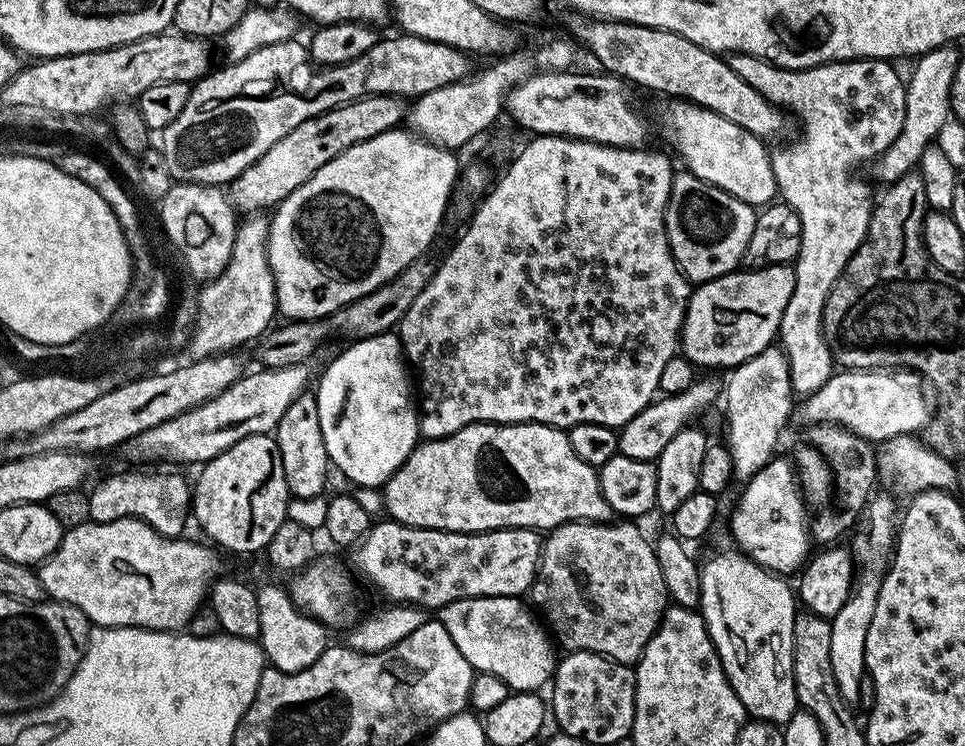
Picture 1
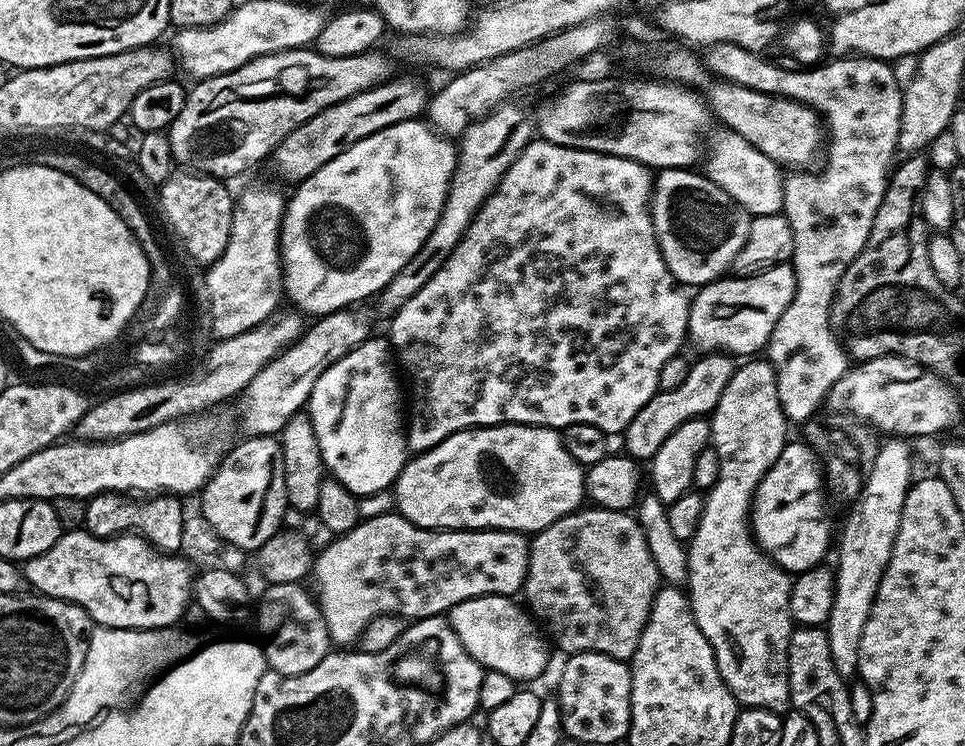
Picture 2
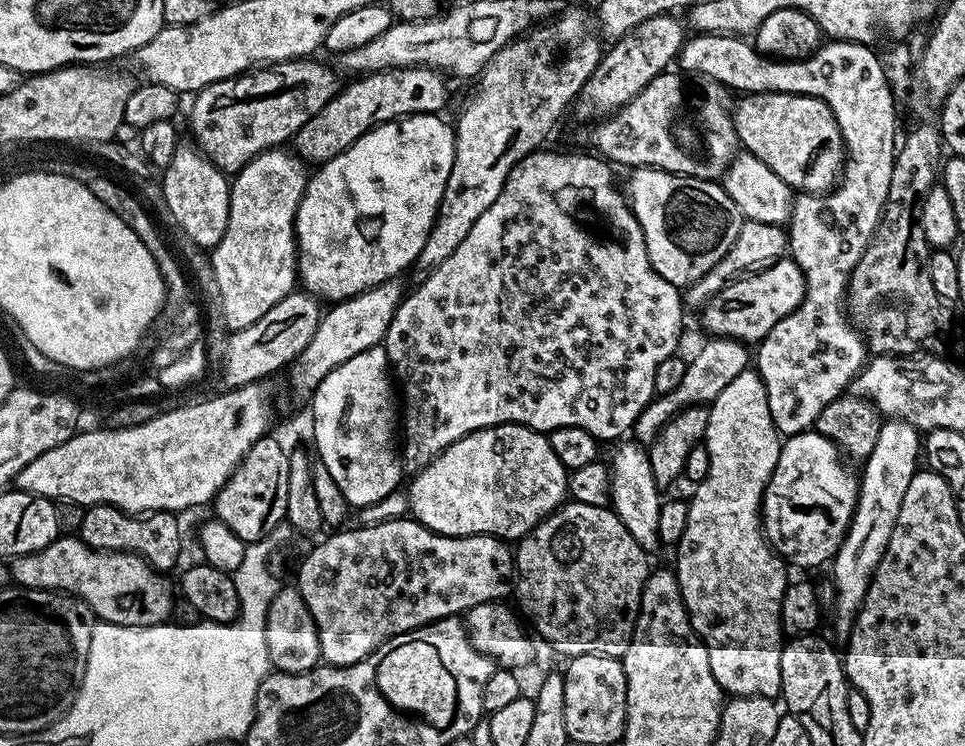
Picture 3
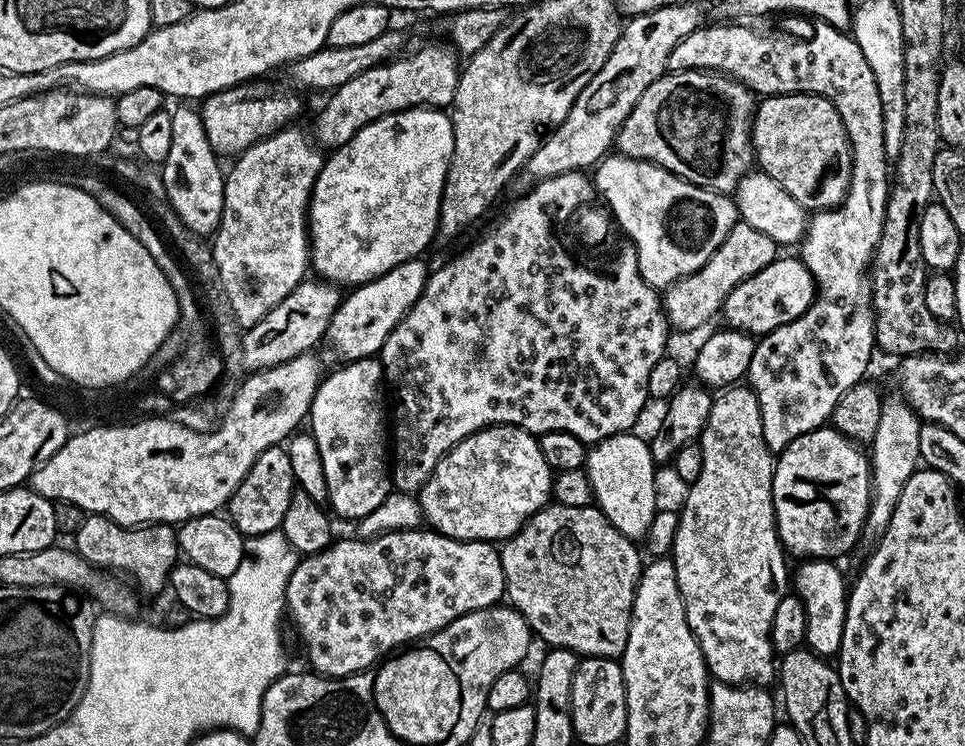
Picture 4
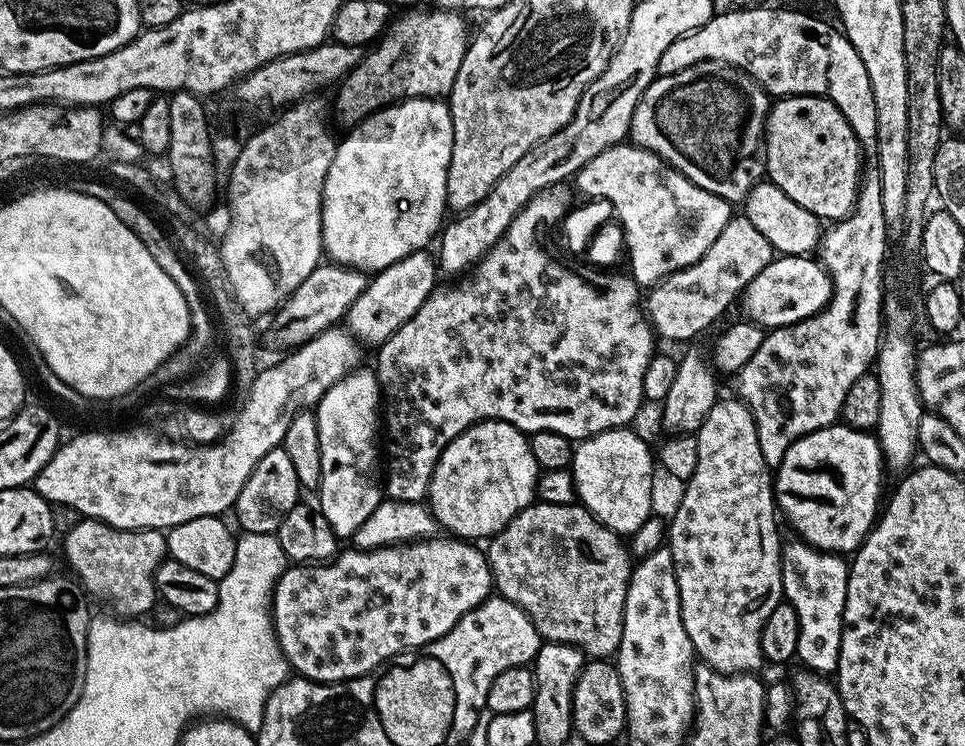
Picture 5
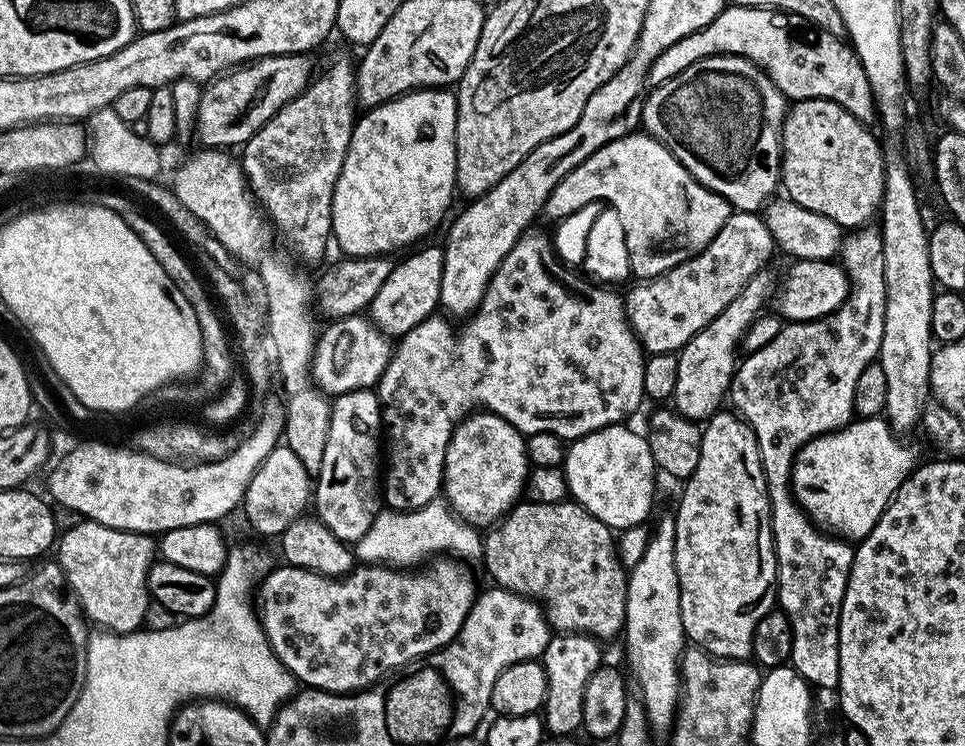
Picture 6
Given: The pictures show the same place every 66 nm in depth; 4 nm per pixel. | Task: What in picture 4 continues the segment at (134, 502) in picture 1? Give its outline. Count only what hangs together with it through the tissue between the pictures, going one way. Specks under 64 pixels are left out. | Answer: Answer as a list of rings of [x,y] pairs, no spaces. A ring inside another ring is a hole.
[[[103,514],[85,515],[82,526],[74,533],[74,540],[74,550],[86,563],[101,570],[129,572],[136,579],[135,587],[148,596],[156,596],[168,588],[168,575],[176,567],[181,555],[177,529],[173,525],[157,523],[129,526],[114,522]]]

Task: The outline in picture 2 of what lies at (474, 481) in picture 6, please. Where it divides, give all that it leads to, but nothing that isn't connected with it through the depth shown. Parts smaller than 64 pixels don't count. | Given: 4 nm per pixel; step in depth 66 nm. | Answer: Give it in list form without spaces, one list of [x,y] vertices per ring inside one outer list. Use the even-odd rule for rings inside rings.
[[[493,424],[455,432],[441,444],[413,455],[398,474],[395,492],[395,507],[400,515],[423,528],[535,534],[585,503],[586,468],[570,458],[564,437],[555,428],[534,424]]]

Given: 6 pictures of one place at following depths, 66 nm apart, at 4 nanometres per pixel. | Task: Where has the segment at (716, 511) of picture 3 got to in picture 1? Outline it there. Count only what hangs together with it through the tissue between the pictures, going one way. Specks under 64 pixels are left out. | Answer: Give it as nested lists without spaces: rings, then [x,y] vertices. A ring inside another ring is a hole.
[[[770,346],[754,354],[754,358],[737,364],[727,376],[728,381],[724,380],[722,384],[724,424],[728,427],[726,443],[732,459],[733,477],[746,482],[773,459],[775,452],[772,451],[780,440],[780,428],[787,426],[788,415],[792,412],[794,393],[784,349]],[[729,546],[725,552],[716,552],[708,561],[700,564],[700,607],[704,625],[716,647],[724,672],[732,689],[738,694],[745,713],[757,720],[768,720],[777,726],[790,722],[798,710],[794,686],[794,658],[792,635],[798,615],[798,600],[794,588],[787,584],[783,575],[763,568],[749,556]]]

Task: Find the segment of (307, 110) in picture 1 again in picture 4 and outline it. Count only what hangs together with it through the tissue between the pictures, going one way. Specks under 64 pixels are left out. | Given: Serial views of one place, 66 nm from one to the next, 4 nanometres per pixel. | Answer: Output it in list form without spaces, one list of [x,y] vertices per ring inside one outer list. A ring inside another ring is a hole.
[[[227,88],[207,97],[202,104],[206,138],[218,154],[244,152],[251,144],[273,136],[281,128],[289,127],[300,112],[300,100],[296,96],[243,96],[243,91]]]

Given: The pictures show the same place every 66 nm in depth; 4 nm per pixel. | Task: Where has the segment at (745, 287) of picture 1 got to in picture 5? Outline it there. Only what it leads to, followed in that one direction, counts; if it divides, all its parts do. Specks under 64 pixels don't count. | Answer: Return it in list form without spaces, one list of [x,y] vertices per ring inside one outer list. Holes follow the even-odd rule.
[[[777,255],[742,293],[743,314],[765,330],[785,328],[818,314],[832,300],[832,280],[819,259]]]

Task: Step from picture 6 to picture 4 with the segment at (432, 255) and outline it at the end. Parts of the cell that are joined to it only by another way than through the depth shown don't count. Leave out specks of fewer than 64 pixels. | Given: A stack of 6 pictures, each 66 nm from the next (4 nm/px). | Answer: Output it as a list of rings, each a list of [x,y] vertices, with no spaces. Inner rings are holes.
[[[423,259],[407,260],[398,266],[394,266],[394,270],[390,270],[386,274],[382,274],[378,278],[374,278],[365,284],[355,285],[351,289],[352,292],[343,297],[340,306],[334,318],[328,327],[327,343],[332,343],[336,347],[336,352],[345,361],[350,360],[366,360],[375,357],[380,351],[380,347],[386,342],[386,338],[390,338],[390,334],[398,326],[398,322],[402,322],[402,318],[414,306],[414,302],[418,302],[418,298],[422,294],[422,290],[426,286],[430,275],[430,268],[423,264]]]

